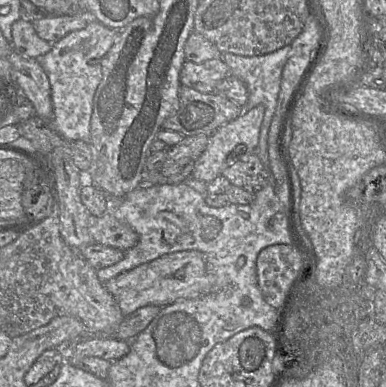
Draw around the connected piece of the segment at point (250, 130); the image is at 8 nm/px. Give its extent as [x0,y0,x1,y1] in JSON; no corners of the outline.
[191,105,265,182]

